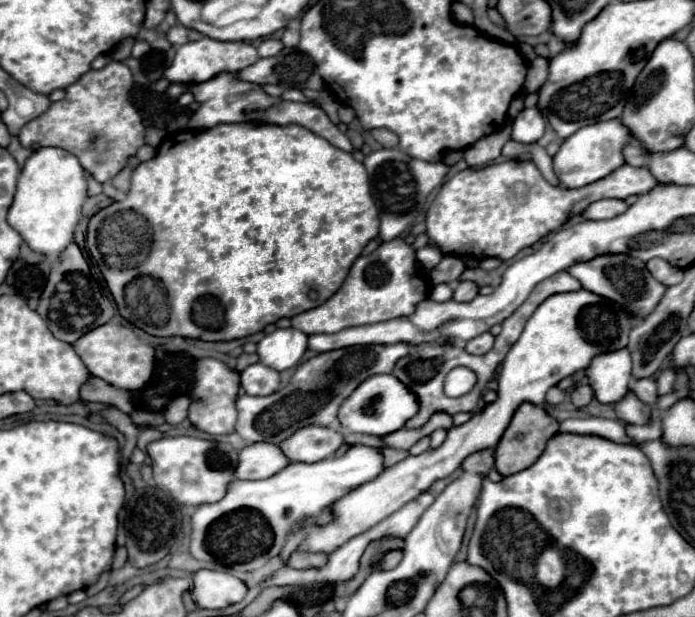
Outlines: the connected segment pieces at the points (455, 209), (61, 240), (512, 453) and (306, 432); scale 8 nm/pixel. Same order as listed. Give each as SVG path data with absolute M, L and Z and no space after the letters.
M510 159L482 169L464 169L442 185L426 215L426 233L444 253L474 255L476 259L496 257L512 259L520 249L534 245L548 231L562 227L578 201L588 199L588 205L600 199L626 199L652 191L660 181L648 167L622 165L612 175L594 181L580 189L564 189L550 185L532 161Z
M44 147L34 151L20 173L14 203L8 211L8 223L32 251L44 257L58 257L74 239L74 229L82 217L82 203L86 197L86 175L78 159L64 149Z
M522 403L514 413L508 429L504 431L500 443L496 445L496 469L500 471L500 475L512 475L530 467L542 455L548 439L556 433L558 433L558 421L550 417L544 407Z
M312 425L294 431L288 439L284 439L284 443L280 443L280 449L290 457L290 461L314 463L334 455L342 445L344 435L340 427Z

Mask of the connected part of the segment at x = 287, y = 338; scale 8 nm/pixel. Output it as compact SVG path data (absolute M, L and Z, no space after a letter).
M276 329L258 343L258 357L262 365L268 365L276 371L284 371L296 367L308 347L308 337L302 331Z

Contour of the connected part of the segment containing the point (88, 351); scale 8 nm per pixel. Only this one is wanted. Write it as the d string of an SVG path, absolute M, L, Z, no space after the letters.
M106 323L102 327L96 327L92 331L88 331L88 335L82 335L76 343L72 343L74 351L80 355L80 359L84 361L84 365L88 367L88 371L100 379L104 379L106 383L120 387L120 389L130 389L130 391L138 391L144 389L156 369L156 351L154 347L142 343L132 329L124 327L124 325L116 325L116 323Z

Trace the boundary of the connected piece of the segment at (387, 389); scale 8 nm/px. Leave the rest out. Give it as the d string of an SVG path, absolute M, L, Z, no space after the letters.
M372 375L364 379L364 383L360 383L356 391L348 395L348 399L344 399L338 411L338 421L352 433L386 437L388 433L402 429L404 423L412 419L418 409L420 403L416 403L416 395L412 395L412 391L408 391L408 387L400 383L400 379L396 379L394 375Z

